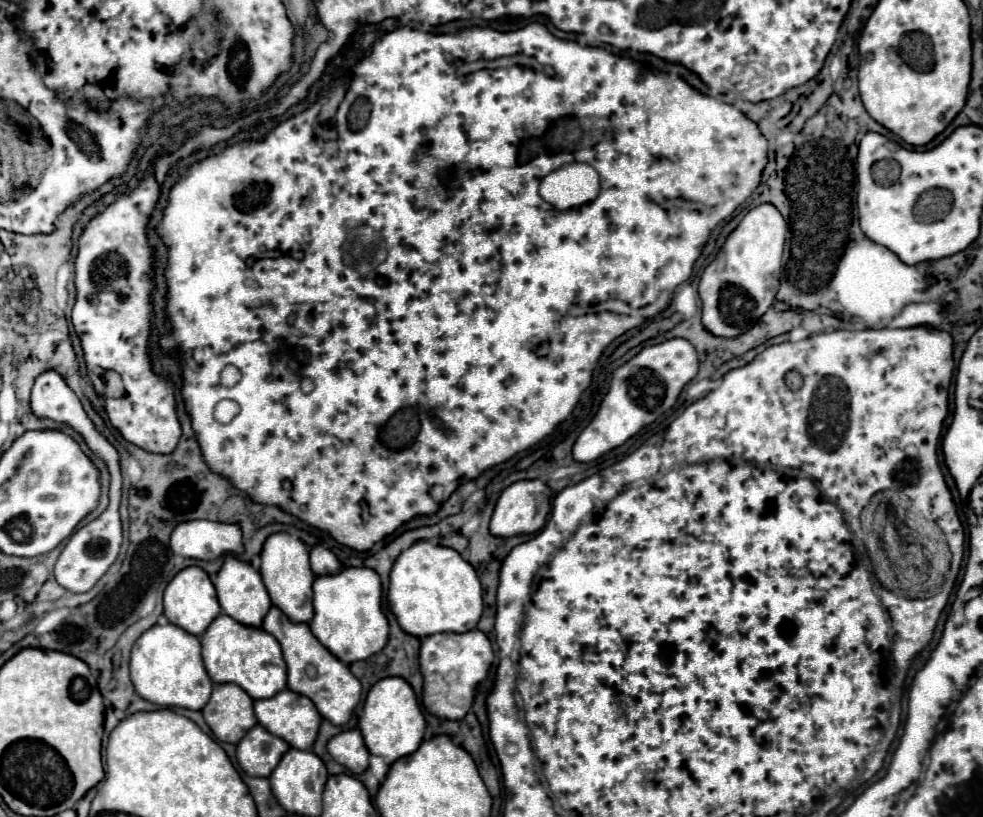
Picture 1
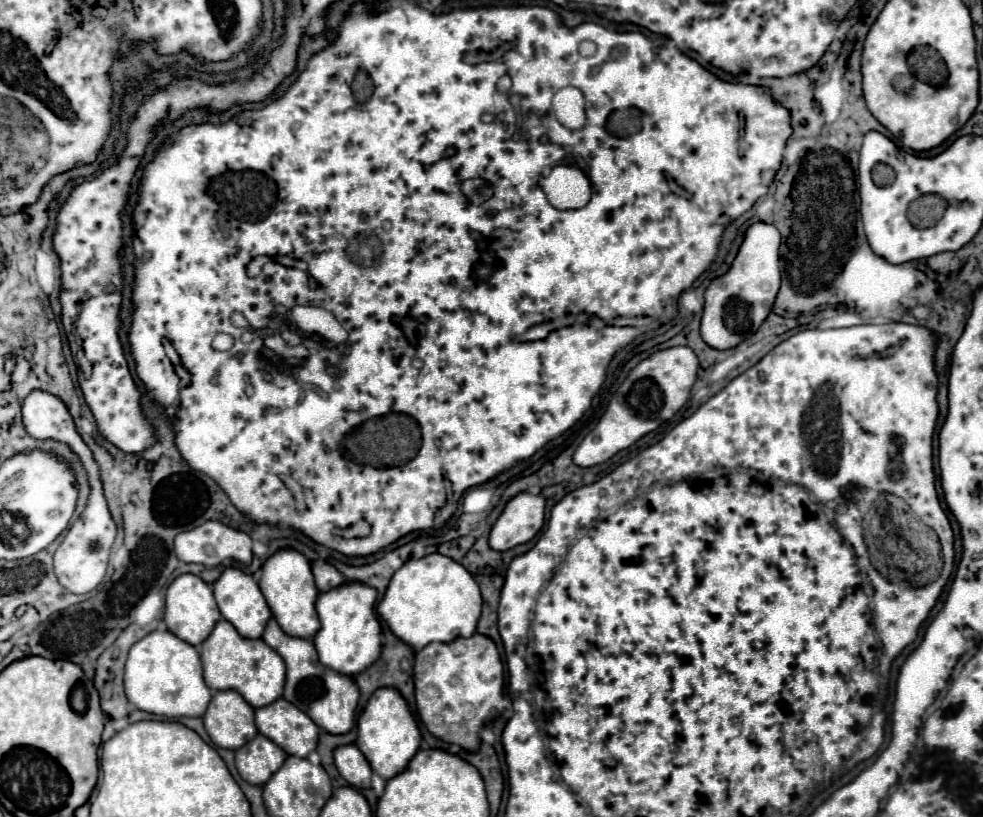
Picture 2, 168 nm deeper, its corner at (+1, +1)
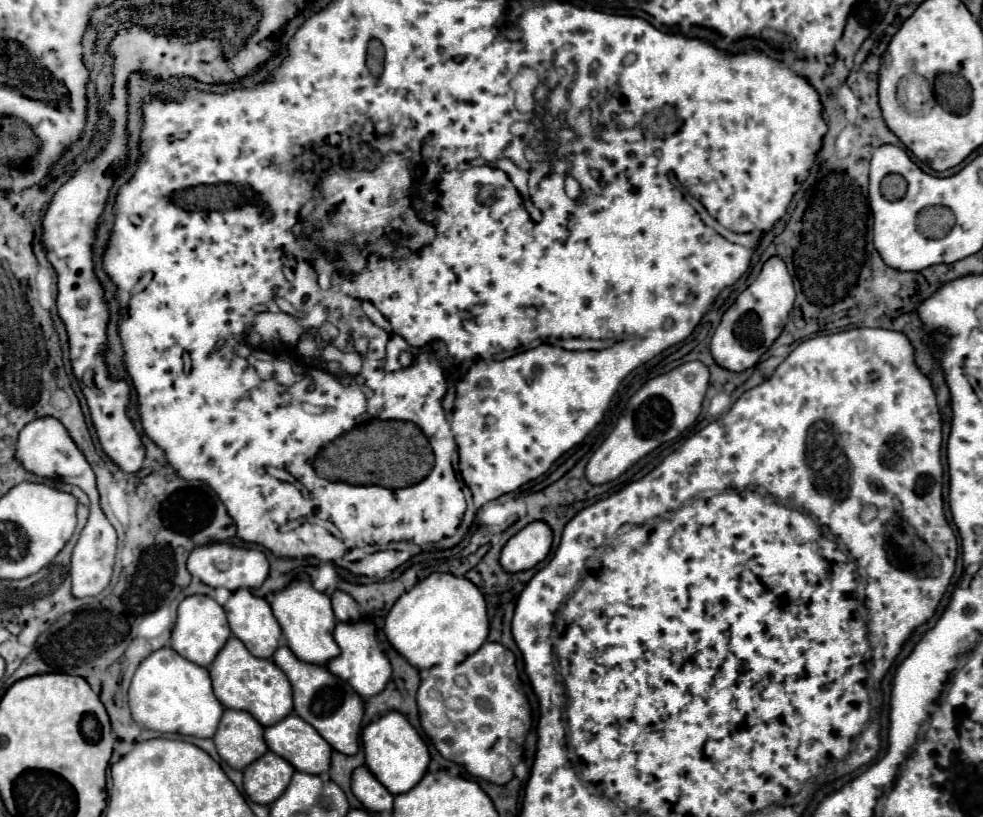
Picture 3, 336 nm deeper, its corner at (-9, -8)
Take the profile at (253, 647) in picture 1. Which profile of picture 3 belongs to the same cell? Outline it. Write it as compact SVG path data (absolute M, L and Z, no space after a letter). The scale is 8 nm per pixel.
M232 636L226 642L226 646L218 652L216 660L208 668L208 672L212 678L214 694L226 710L244 710L252 714L262 726L272 726L284 716L292 714L292 686L288 684L284 672L280 672L280 668L276 668L272 660L252 656L238 638Z

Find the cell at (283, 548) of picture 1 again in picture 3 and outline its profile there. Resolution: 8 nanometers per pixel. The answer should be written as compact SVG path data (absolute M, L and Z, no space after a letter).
M300 576L286 590L280 590L270 600L272 612L282 628L282 634L288 642L288 648L300 656L300 660L308 660L308 664L328 664L328 660L340 654L340 648L332 636L336 628L336 618L330 606L330 598L324 592L312 588L312 582L306 576Z

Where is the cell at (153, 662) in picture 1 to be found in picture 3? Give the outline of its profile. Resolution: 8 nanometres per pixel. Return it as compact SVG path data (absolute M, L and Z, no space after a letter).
M172 648L156 650L138 666L128 690L128 706L132 720L136 720L140 728L196 738L212 738L224 712L212 692L206 668L182 658Z

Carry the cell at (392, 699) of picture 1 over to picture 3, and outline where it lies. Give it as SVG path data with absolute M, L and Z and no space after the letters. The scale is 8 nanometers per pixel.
M388 712L376 722L370 722L362 730L362 746L366 754L366 768L372 776L376 776L376 780L380 780L380 784L384 784L384 788L388 788L388 792L392 792L392 796L412 790L422 780L430 764L430 754L424 740L400 712Z

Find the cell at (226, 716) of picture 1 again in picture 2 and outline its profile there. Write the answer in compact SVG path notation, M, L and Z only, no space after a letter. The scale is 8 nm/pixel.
M216 691L204 715L204 727L216 747L238 749L258 733L254 709L238 691Z

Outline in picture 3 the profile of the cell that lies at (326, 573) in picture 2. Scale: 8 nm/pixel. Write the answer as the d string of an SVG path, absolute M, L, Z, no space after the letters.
M346 592L332 594L332 608L334 608L338 622L360 622L362 620L358 604Z

